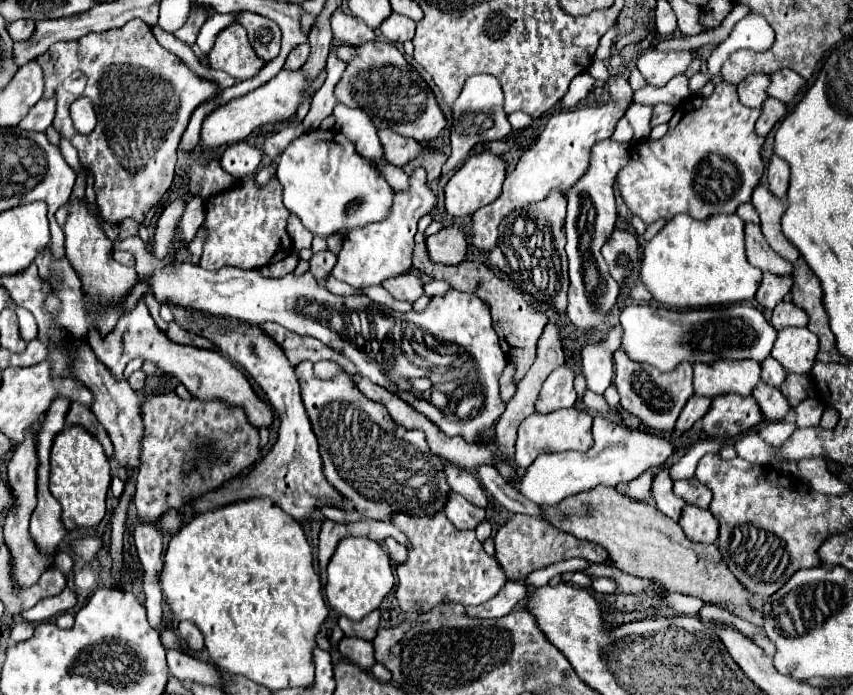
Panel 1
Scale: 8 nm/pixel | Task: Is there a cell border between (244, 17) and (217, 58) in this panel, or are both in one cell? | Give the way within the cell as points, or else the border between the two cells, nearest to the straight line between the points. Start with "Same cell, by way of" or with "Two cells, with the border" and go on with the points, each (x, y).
Two cells, with the border (236, 21), (240, 22), (247, 29), (248, 39), (255, 54), (266, 63)

